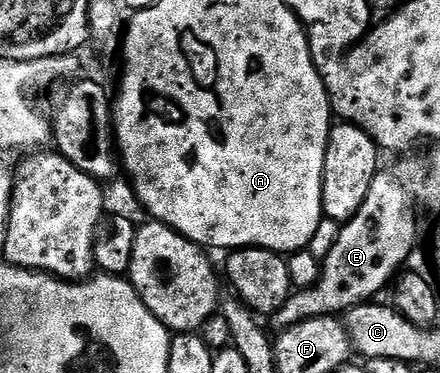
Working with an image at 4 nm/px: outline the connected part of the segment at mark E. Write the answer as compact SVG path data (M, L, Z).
M381 171L377 172L375 179L370 183L370 191L362 207L349 221L341 224L334 247L323 258L319 280L309 289L293 292L287 302L272 315L272 321L278 327L277 330L283 331L306 318L338 315L353 309L356 305L371 302L375 298L372 296L382 292L387 287L388 280L390 285L393 278L401 272L400 264L412 253L409 250L411 242L406 237L406 226L412 219L412 215L410 211L404 211L408 207L408 197L404 196L405 188L402 187L400 180L399 176L391 178L383 175Z

